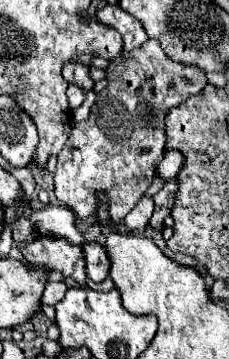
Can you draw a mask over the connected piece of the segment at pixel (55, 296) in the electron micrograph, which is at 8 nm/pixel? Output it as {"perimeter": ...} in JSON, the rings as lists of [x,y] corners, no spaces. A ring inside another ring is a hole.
{"perimeter":[[[49,282],[45,286],[41,300],[45,306],[55,306],[61,300],[61,296],[65,296],[65,292],[67,292],[67,286],[63,282]]]}

